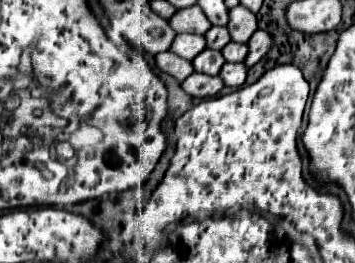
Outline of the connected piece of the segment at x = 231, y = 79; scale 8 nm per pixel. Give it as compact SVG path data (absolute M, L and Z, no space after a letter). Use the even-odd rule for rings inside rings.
M226 63L220 71L220 77L228 87L242 87L248 75L248 67L244 63Z

